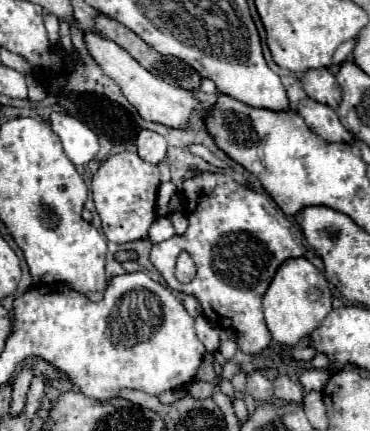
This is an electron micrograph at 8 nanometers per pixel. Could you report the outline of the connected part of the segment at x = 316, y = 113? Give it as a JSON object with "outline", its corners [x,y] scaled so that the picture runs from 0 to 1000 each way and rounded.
{"outline":[[[819,227],[803,241],[808,265],[819,269],[824,288],[873,325],[884,329],[916,329],[916,334],[949,334],[954,311],[916,283],[905,255],[884,241],[862,241],[841,227]]]}

